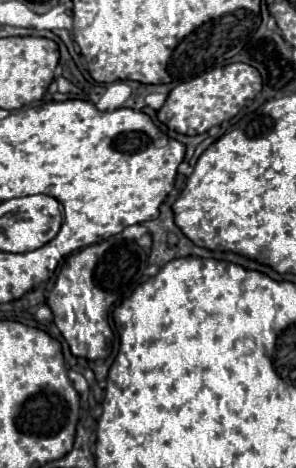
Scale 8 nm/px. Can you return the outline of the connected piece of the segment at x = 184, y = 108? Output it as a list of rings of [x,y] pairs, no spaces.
[[[232,63],[214,71],[208,71],[200,77],[194,77],[192,81],[176,85],[164,107],[158,111],[158,119],[172,131],[182,135],[200,135],[212,129],[214,125],[222,125],[224,121],[230,121],[244,101],[254,99],[262,91],[262,79],[260,73],[246,65],[246,63]]]

